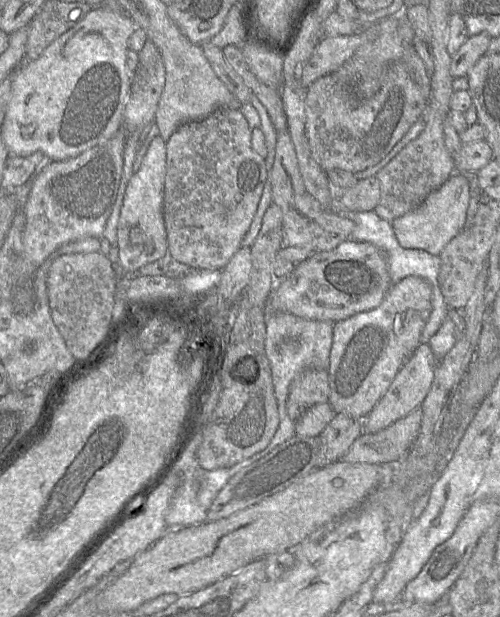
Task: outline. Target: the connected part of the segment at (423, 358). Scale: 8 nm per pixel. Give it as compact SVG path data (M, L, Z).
M419 344L410 359L398 371L386 393L363 419L363 433L384 429L420 407L432 385L437 364L429 344Z

